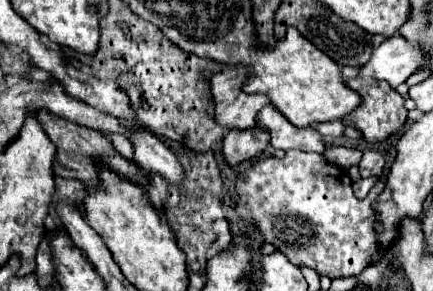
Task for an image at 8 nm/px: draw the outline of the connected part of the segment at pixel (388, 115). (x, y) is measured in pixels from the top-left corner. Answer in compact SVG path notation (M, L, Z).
M361 77L347 79L347 85L349 85L353 91L357 91L363 101L361 101L361 105L359 105L353 113L345 115L343 121L345 121L347 125L351 125L351 127L361 129L361 131L363 131L363 137L365 137L367 141L371 141L371 143L383 141L383 139L387 139L391 133L399 131L399 129L405 125L405 121L407 121L407 109L403 107L403 105L405 105L405 99L403 99L403 95L399 95L391 85L387 85L385 81L365 81L365 79L361 79Z

